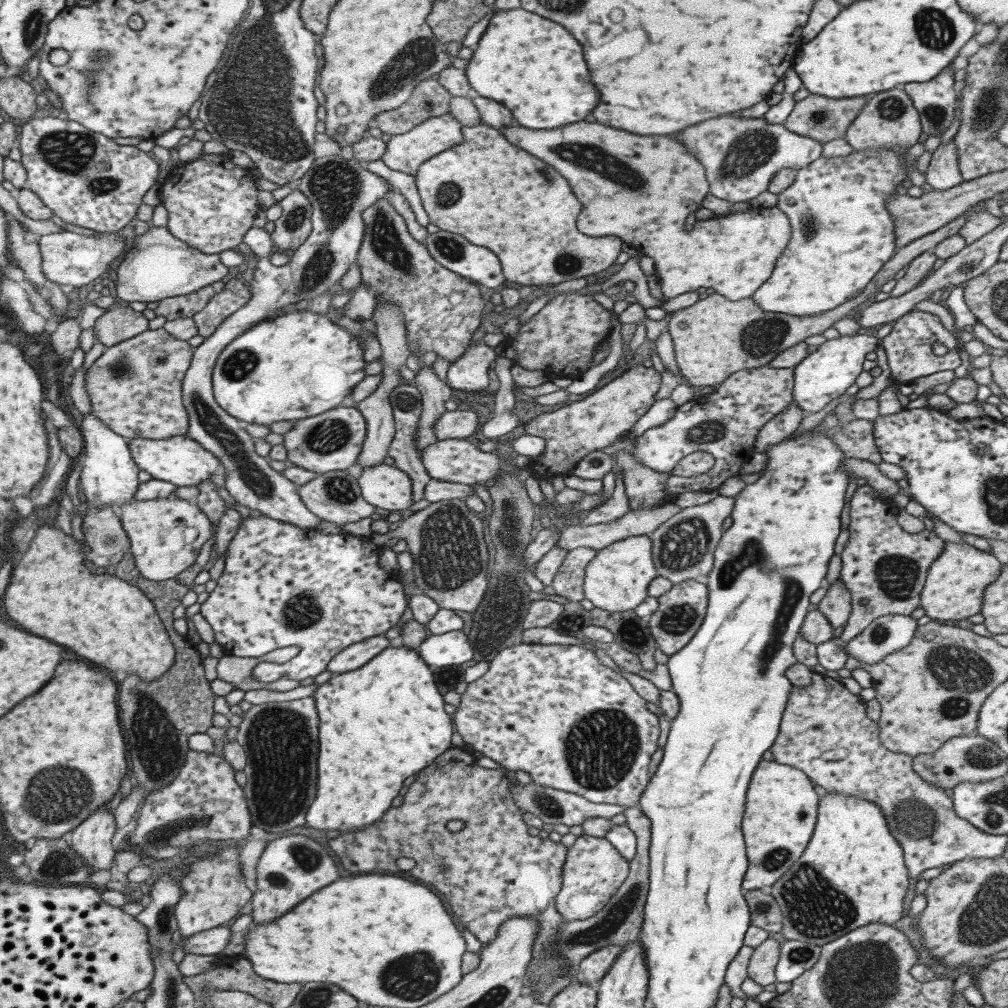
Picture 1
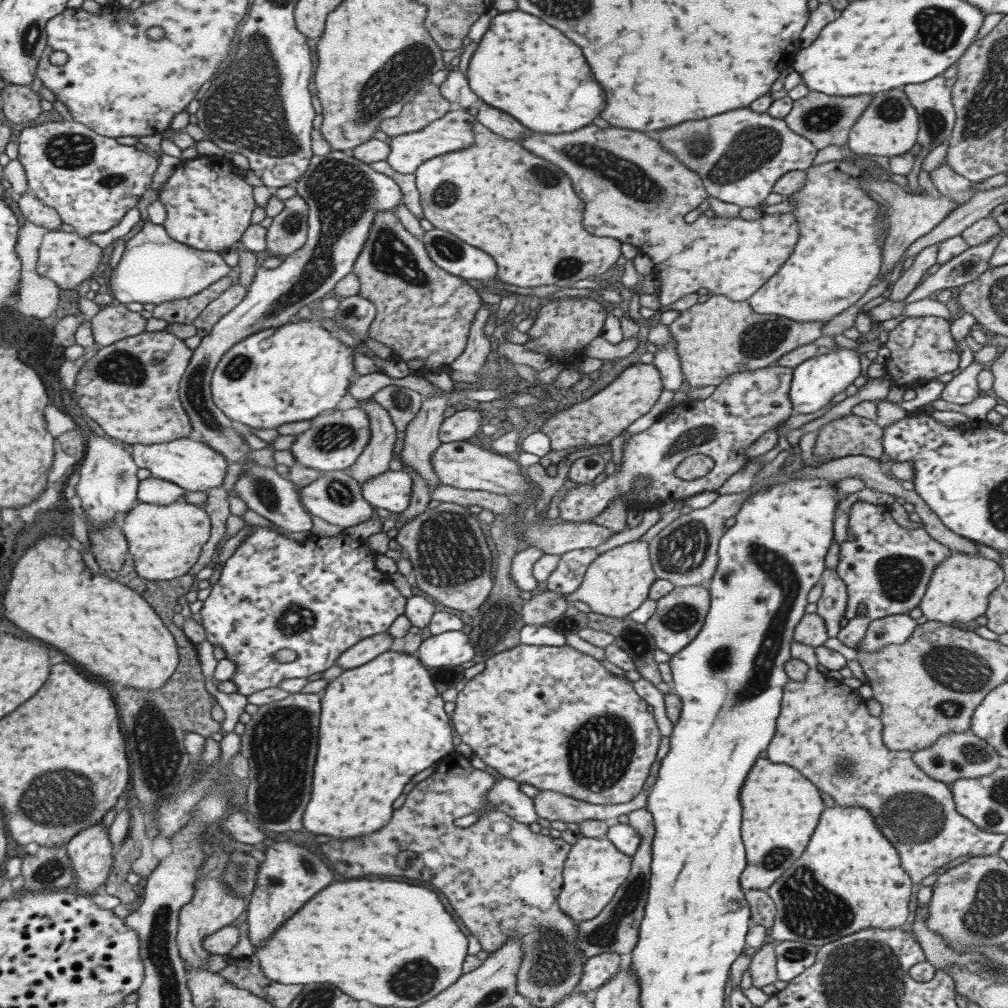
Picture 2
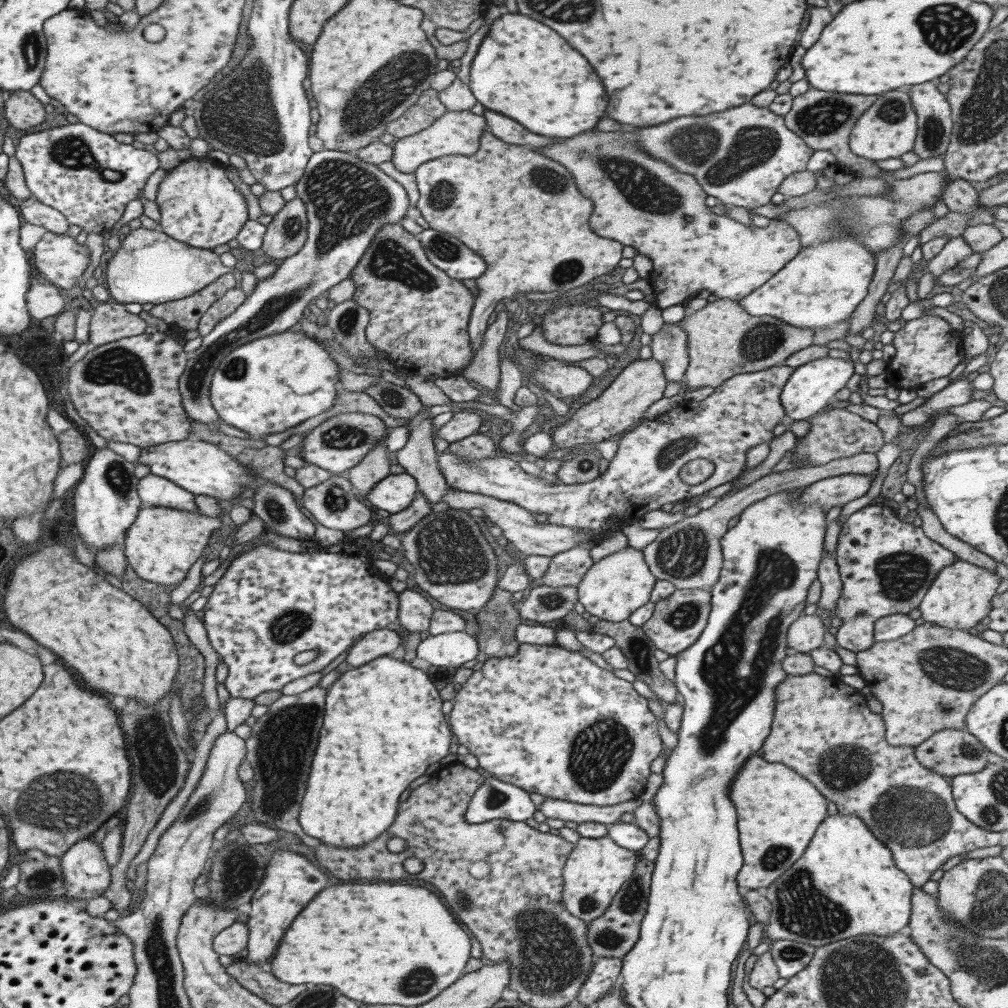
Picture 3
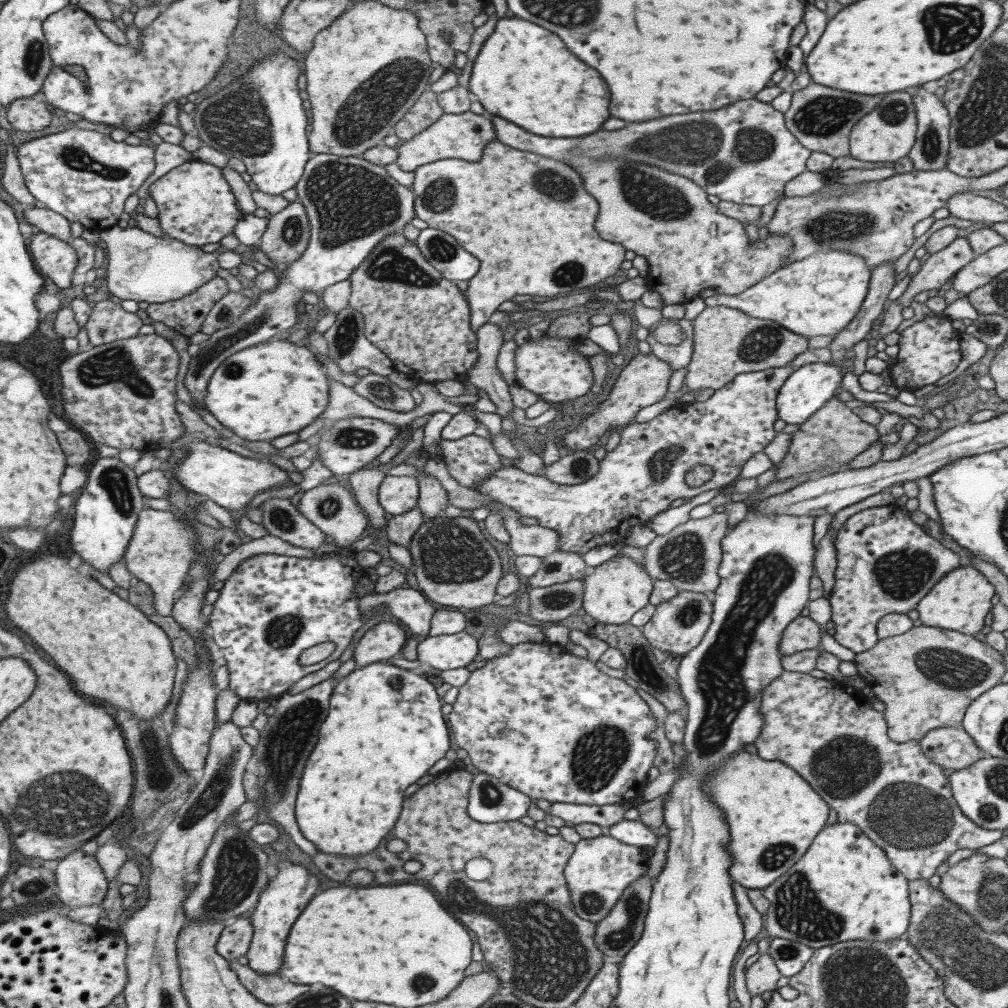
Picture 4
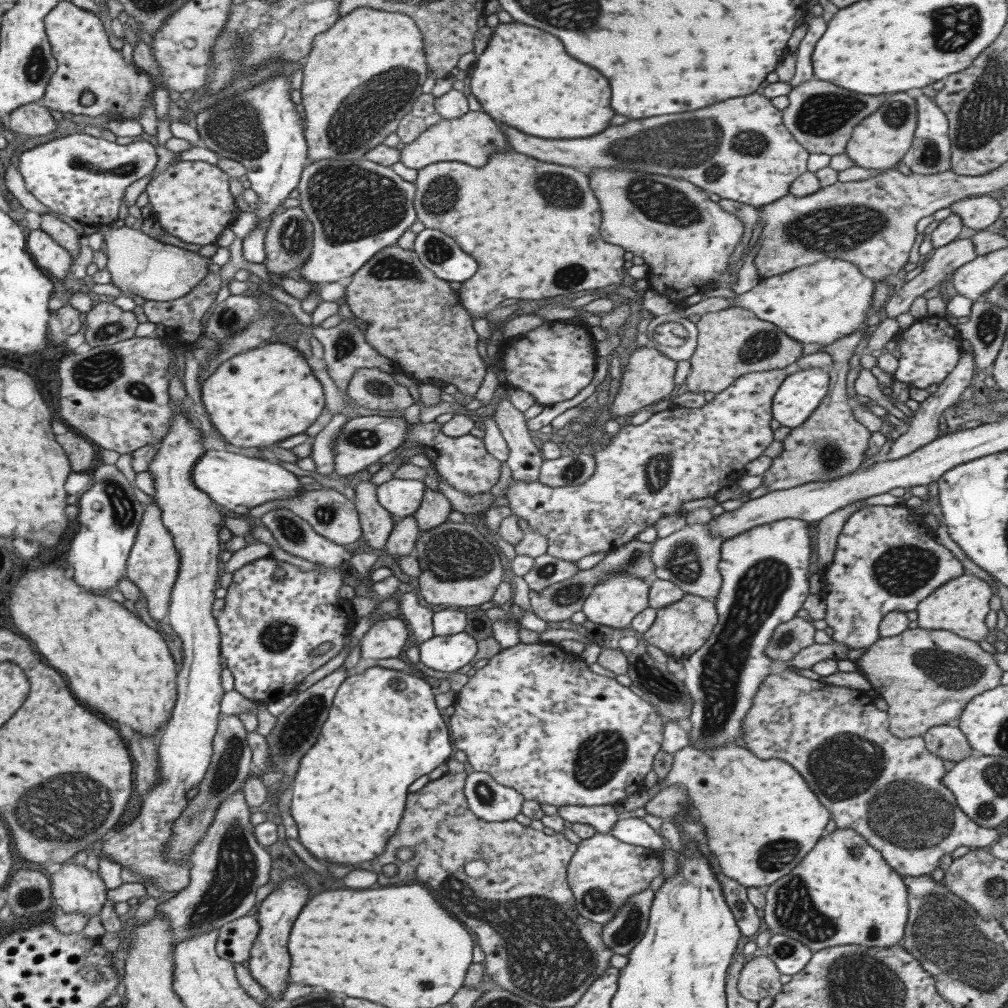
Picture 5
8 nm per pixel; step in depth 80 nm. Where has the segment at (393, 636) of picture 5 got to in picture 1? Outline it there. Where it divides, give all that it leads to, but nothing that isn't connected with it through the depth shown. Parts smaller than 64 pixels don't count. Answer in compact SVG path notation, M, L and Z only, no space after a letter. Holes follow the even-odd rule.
M383 634L360 640L335 654L327 663L326 670L332 674L355 670L388 648L389 643Z

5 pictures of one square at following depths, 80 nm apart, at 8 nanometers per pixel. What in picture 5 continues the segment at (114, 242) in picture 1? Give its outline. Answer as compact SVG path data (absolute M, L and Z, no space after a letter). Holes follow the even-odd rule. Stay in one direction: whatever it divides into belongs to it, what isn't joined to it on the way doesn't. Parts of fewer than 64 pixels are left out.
M41 228L30 230L27 245L33 260L36 260L41 268L58 280L70 278L69 267L73 258L64 248L61 248L59 242L53 242L48 233Z

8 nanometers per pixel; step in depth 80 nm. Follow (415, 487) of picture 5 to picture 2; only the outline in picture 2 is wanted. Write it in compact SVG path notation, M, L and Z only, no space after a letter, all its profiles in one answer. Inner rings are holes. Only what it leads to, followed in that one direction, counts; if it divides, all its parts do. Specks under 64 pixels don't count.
M389 469L361 484L363 500L371 507L389 511L392 516L404 512L408 507L411 487L409 473Z

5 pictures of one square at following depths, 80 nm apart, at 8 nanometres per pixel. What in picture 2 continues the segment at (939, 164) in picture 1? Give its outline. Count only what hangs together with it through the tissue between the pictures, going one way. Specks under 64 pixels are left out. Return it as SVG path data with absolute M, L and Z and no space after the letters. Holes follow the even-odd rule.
M945 160L928 175L937 192L957 204L966 203L972 196L972 182L955 174L948 164L945 165Z

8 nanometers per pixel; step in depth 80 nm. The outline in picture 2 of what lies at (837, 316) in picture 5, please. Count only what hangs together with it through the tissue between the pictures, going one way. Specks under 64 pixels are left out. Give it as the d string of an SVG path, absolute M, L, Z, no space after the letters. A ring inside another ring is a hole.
M843 160L832 161L829 163L823 163L823 164L819 164L819 165L811 165L811 166L809 166L809 168L807 168L807 170L805 170L806 179L805 179L804 184L802 184L802 187L799 190L796 190L795 194L790 194L790 196L783 197L783 200L792 199L797 202L797 207L795 207L795 209L793 209L793 212L790 212L790 213L793 214L796 222L798 224L799 239L797 239L797 243L795 243L795 246L793 247L793 251L791 252L789 257L783 262L781 267L779 267L779 269L773 275L771 275L769 277L769 279L764 284L762 284L746 300L747 304L749 304L749 306L753 309L753 312L756 312L757 314L769 314L769 315L783 316L785 318L788 318L789 320L794 320L795 322L798 322L798 323L824 322L824 320L828 321L829 319L833 318L833 316L837 316L837 314L839 314L840 312L843 312L843 310L845 310L846 308L849 308L849 306L851 306L851 304L855 304L855 302L857 302L857 300L859 300L859 298L861 298L861 296L863 296L863 294L865 294L865 292L867 292L867 289L869 288L869 286L872 285L873 280L877 278L878 272L880 271L881 259L882 259L882 242L884 241L884 238L887 236L887 221L885 221L885 219L883 219L883 215L881 215L881 209L879 209L879 204L877 202L875 202L871 196L868 195L868 192L866 192L866 190L864 190L865 183L868 183L869 181L872 181L873 179L879 179L881 181L881 180L883 180L883 178L876 178L876 177L870 177L869 175L865 175L863 173L863 170L865 170L863 167L856 165L855 163L853 163L851 161L846 162Z

